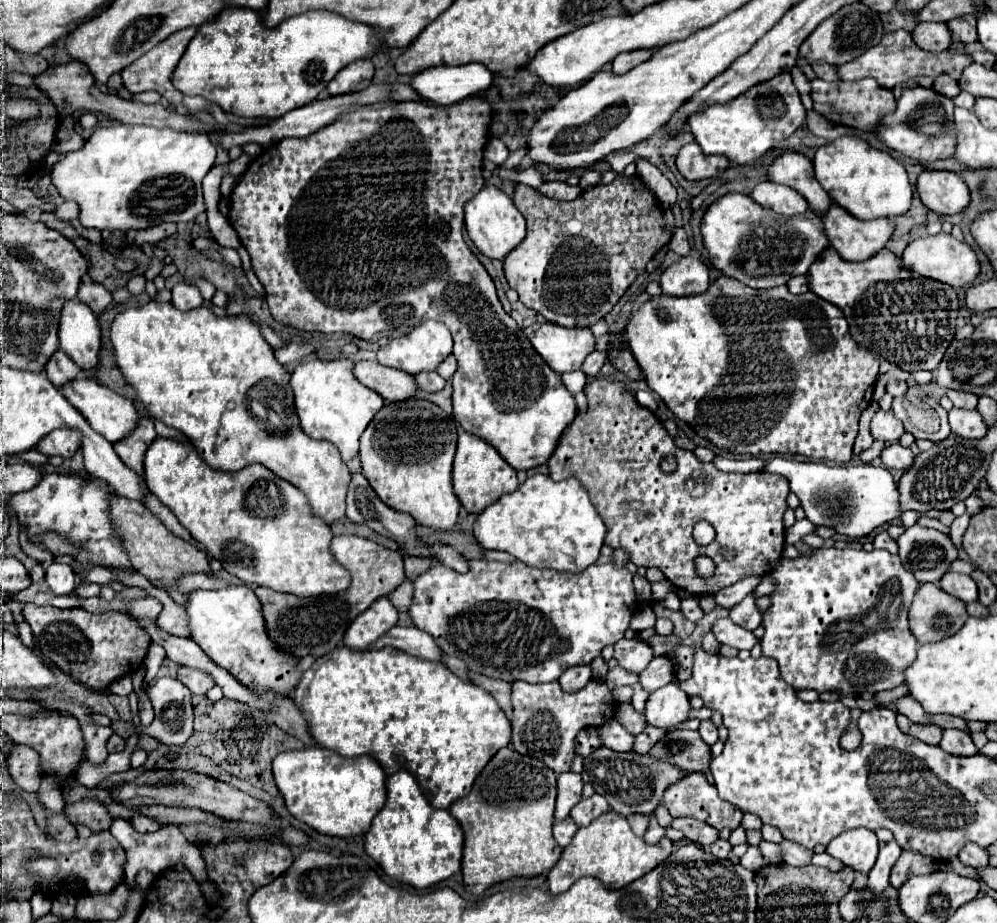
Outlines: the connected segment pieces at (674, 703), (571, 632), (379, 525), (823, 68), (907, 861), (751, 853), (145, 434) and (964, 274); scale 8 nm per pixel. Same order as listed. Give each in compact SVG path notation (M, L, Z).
M667 684L661 690L649 694L645 718L651 726L657 728L673 728L679 722L689 718L689 698L687 694L675 684Z
M479 558L479 560L467 560L467 562L469 562L469 572L465 572L465 574L459 574L459 572L455 572L455 570L443 566L443 564L435 564L429 570L425 570L423 574L419 574L413 580L415 592L413 592L413 602L409 606L409 616L411 616L411 622L419 630L425 630L435 638L435 642L441 646L441 650L445 654L451 654L451 656L457 656L457 658L465 660L465 664L467 664L467 668L471 672L485 674L489 678L499 678L499 680L505 680L505 682L515 682L515 680L553 682L571 666L591 664L607 644L615 644L617 640L621 640L625 636L625 630L629 628L629 622L631 622L633 614L639 608L631 572L627 568L615 566L613 562L609 562L609 564L591 564L589 568L585 568L579 574L557 572L557 570L539 570L539 568L531 568L531 566L527 566L527 564L519 562L519 560L515 560L515 562L493 562L493 560Z
M361 472L351 474L351 482L349 482L349 490L347 490L347 518L355 524L365 524L371 530L389 536L393 540L397 540L397 544L403 548L403 554L413 554L413 556L431 556L429 546L419 542L419 538L413 534L413 526L415 520L409 514L401 514L393 508L389 508L385 502L379 500L379 496L375 494L375 490L371 488L371 484L367 482L367 478Z
M817 62L817 64L811 64L811 68L813 68L815 76L817 76L817 78L821 78L821 80L827 80L827 82L837 80L835 66L831 66L831 64L827 64L827 62Z
M903 852L891 870L891 886L901 888L901 884L909 880L911 876L929 874L935 870L937 870L937 864L933 858L917 854L917 852Z
M749 846L747 848L747 852L741 856L741 866L743 868L749 868L749 870L759 870L759 868L763 868L767 862L765 862L765 858L761 856L761 852L759 852L759 848L757 846Z
M139 418L137 426L131 430L131 434L125 436L123 440L115 442L113 448L115 448L117 456L123 460L123 464L141 476L145 450L149 448L149 444L155 438L157 438L157 432L155 432L153 420L151 418Z
M939 232L937 236L925 236L925 238L909 242L905 252L903 252L903 264L905 264L905 268L919 272L921 276L945 282L953 288L961 288L965 284L971 284L981 270L981 264L979 264L975 250L967 242L957 240L945 232Z

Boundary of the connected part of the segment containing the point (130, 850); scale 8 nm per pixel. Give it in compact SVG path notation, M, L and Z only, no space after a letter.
M115 818L109 830L113 832L113 836L119 840L119 844L121 844L121 846L125 848L125 852L127 852L125 882L127 882L129 886L133 884L133 876L141 869L147 869L151 872L161 872L164 871L167 866L177 866L177 864L181 864L181 866L185 866L185 868L195 876L195 880L199 882L199 886L201 886L207 902L217 902L217 900L219 900L219 890L217 890L217 888L213 886L213 882L209 882L209 878L207 878L205 860L203 860L203 856L201 856L201 850L199 850L195 844L187 842L187 838L177 830L175 824L165 824L165 826L161 826L157 832L141 834L141 832L137 832L137 830L133 830L133 826L131 826L127 820Z

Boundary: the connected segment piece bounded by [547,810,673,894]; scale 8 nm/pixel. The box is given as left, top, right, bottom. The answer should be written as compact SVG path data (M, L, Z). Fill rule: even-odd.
M609 810L595 818L589 826L583 826L573 836L569 848L563 850L559 862L549 870L547 884L551 894L565 892L575 880L583 876L591 876L603 882L603 886L611 890L625 888L633 880L651 872L657 864L661 864L673 852L673 842L669 838L661 838L657 844L645 844L643 838L635 836L625 820L625 816Z

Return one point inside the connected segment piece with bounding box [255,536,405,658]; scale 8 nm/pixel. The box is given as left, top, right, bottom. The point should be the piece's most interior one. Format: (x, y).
(295, 623)

